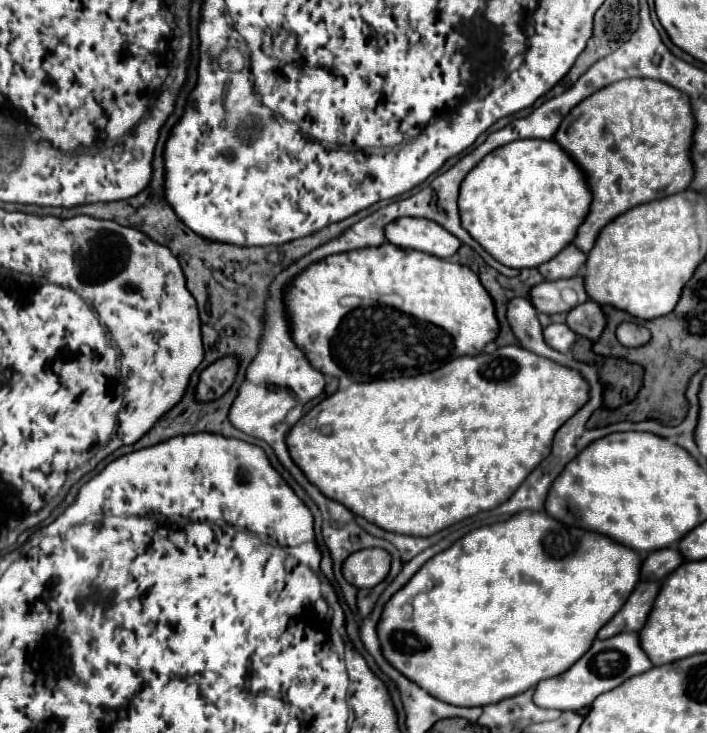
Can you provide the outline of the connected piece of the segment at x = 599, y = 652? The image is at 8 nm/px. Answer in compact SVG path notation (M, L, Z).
M619 633L619 635L605 639L605 641L595 639L591 649L571 669L567 669L565 673L557 675L557 677L543 679L535 687L533 703L543 707L543 709L577 711L577 709L589 707L601 693L615 689L617 685L621 685L629 677L645 673L651 667L653 667L651 661L647 659L643 649L639 647L639 635L637 633Z

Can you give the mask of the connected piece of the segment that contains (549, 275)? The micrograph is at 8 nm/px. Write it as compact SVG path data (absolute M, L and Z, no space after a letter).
M569 243L563 251L559 251L559 255L555 255L551 261L539 265L539 273L547 279L547 281L555 281L555 279L569 279L569 277L577 277L583 271L587 255L583 251L579 251L573 243Z

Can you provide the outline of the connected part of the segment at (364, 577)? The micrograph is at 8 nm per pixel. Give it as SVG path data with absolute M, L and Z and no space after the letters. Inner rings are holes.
M361 549L343 561L343 577L355 587L375 587L389 573L391 555L385 549Z

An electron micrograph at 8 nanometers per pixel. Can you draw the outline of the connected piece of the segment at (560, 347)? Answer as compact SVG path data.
M551 323L549 327L545 327L543 337L547 345L559 353L567 353L575 341L575 333L571 333L571 329L567 329L567 325L561 323Z

